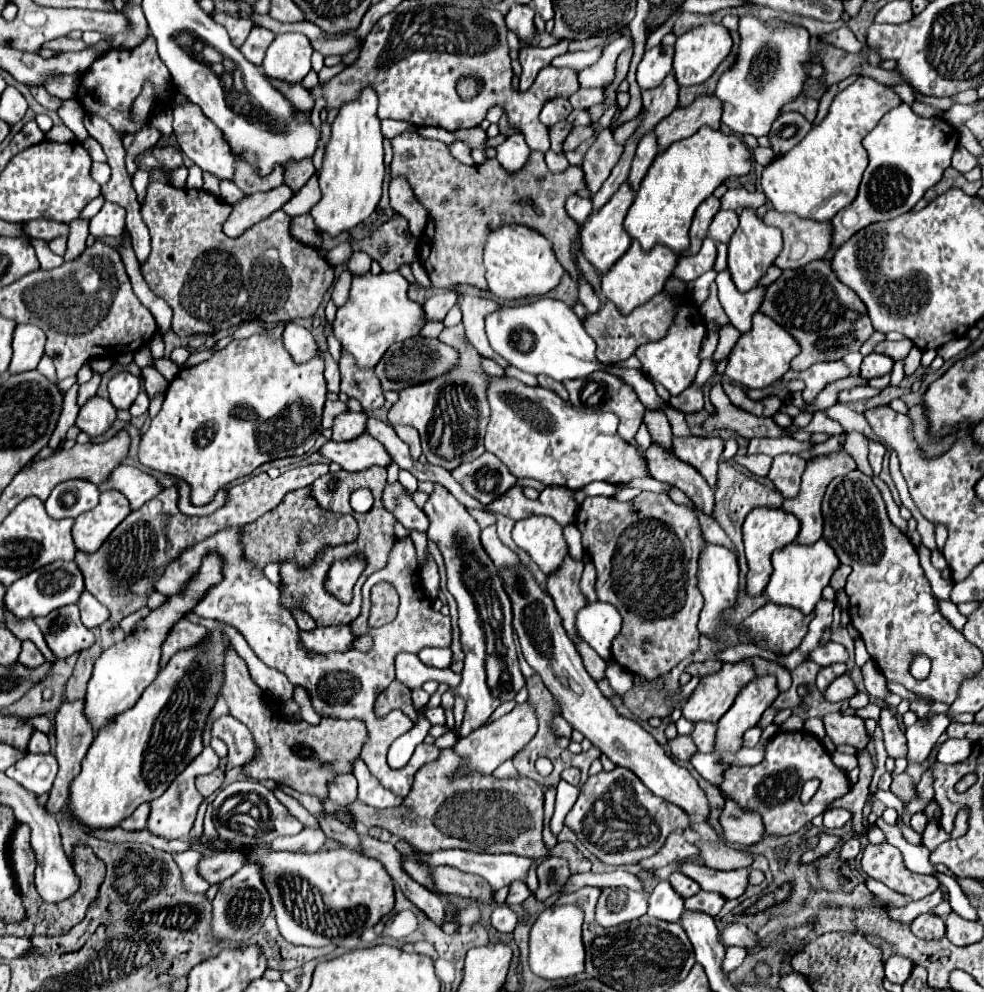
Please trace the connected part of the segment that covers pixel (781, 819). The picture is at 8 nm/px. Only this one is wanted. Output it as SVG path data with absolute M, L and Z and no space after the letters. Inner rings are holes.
M779 730L765 744L765 758L757 766L733 766L723 774L723 782L715 784L715 788L729 800L739 802L743 810L759 812L765 826L767 836L789 836L799 832L805 824L809 824L815 816L823 814L827 806L845 796L851 788L847 772L837 768L831 760L831 754L825 750L821 740L805 730L785 732ZM811 778L819 778L821 786L817 794L803 804L801 790L803 784Z

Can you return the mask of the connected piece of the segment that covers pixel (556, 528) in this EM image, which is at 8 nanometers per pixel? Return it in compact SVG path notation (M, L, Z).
M533 514L531 518L517 520L513 526L513 542L523 548L545 574L553 572L567 554L563 528L549 516Z

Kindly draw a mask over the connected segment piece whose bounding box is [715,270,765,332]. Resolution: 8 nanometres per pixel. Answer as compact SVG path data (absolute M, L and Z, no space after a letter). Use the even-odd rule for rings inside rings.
M723 270L717 274L717 286L719 286L719 300L721 306L725 310L725 314L729 316L731 324L739 330L739 332L747 332L751 328L751 316L759 310L761 300L763 300L763 286L753 288L753 292L745 292L741 294L739 290L735 290L735 284L731 282L731 274L729 270Z

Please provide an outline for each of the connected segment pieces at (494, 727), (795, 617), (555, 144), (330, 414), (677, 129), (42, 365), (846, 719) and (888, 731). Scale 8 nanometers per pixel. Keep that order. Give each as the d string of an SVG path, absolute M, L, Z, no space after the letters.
M519 704L513 708L513 712L509 712L507 716L477 728L473 734L457 740L457 744L453 746L453 752L461 758L461 766L459 772L461 776L465 776L467 772L481 772L481 774L491 774L499 764L503 764L505 760L509 760L515 752L519 752L537 732L537 718L531 706L527 704Z
M767 602L763 608L741 622L739 630L743 630L743 634L739 634L739 640L743 644L755 644L763 650L785 656L805 638L811 620L813 612L805 616L791 606Z
M561 120L559 124L555 124L555 126L549 128L549 134L551 134L551 150L553 150L553 152L557 152L557 154L563 152L563 148L561 148L561 140L567 138L569 130L571 130L571 124L565 122L565 120Z
M327 400L327 402L325 402L325 406L323 406L323 418L321 418L321 426L323 426L323 428L331 428L333 418L335 418L339 412L343 412L343 410L347 410L345 402L339 402L339 400L331 402L331 400Z
M701 96L687 108L675 108L663 122L653 130L657 136L657 150L665 152L675 140L693 136L701 126L719 128L721 122L721 102L715 96Z
M43 356L43 358L41 358L41 362L39 362L39 366L37 366L37 370L39 370L43 376L47 376L51 382L57 382L57 376L55 376L55 366L53 366L51 358Z
M835 712L835 714L827 714L823 722L825 722L827 736L835 744L851 744L857 750L863 750L871 740L865 728L865 720L859 716L847 716L847 714Z
M887 706L881 710L879 724L885 734L885 748L887 754L893 758L907 758L907 740L905 730L899 726L895 713Z

